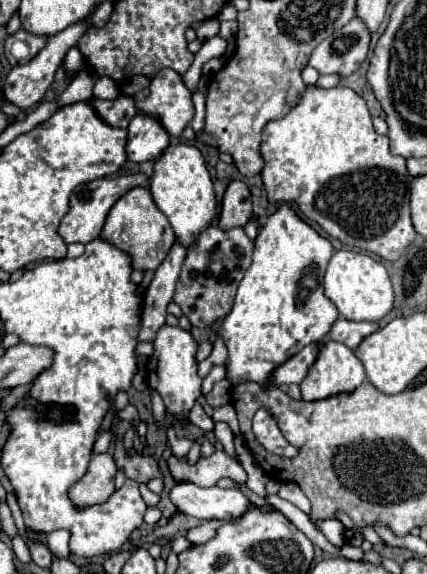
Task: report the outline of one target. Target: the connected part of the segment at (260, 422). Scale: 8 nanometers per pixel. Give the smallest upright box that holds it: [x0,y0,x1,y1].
[252,409,298,459]

